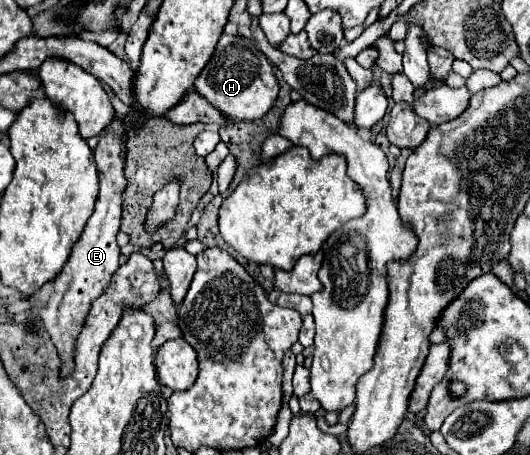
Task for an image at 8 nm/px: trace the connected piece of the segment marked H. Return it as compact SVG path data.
M222 35L210 61L194 81L194 91L214 105L230 121L254 121L264 117L278 97L278 81L266 55L254 41L234 35Z

